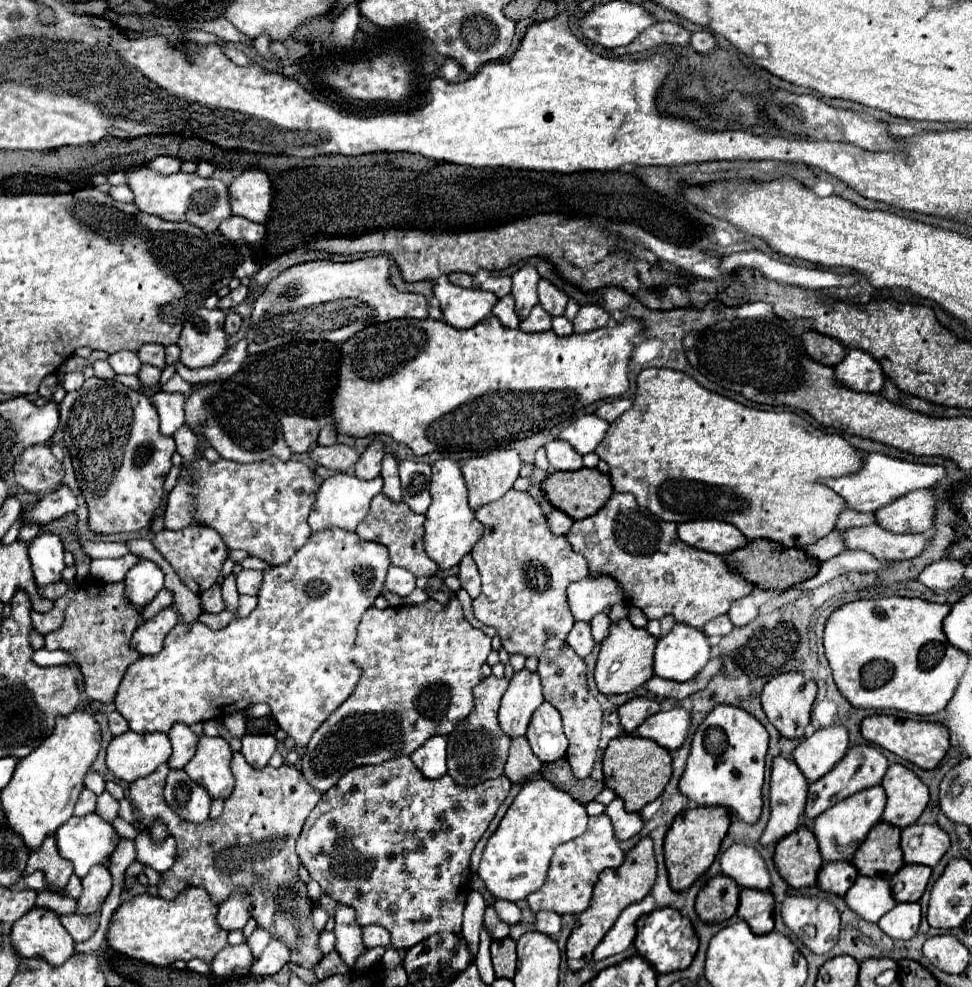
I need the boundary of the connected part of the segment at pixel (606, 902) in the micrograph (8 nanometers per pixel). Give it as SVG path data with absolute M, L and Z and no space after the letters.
M646 837L642 839L634 849L630 849L626 853L624 863L618 869L604 869L598 877L598 883L594 885L594 895L592 901L588 905L588 909L584 913L578 915L574 929L568 937L566 943L566 959L568 959L568 969L570 971L580 971L590 959L594 949L602 943L604 935L610 931L610 927L616 923L618 915L632 903L642 901L656 879L656 859L654 859L654 851L652 851L652 839Z

